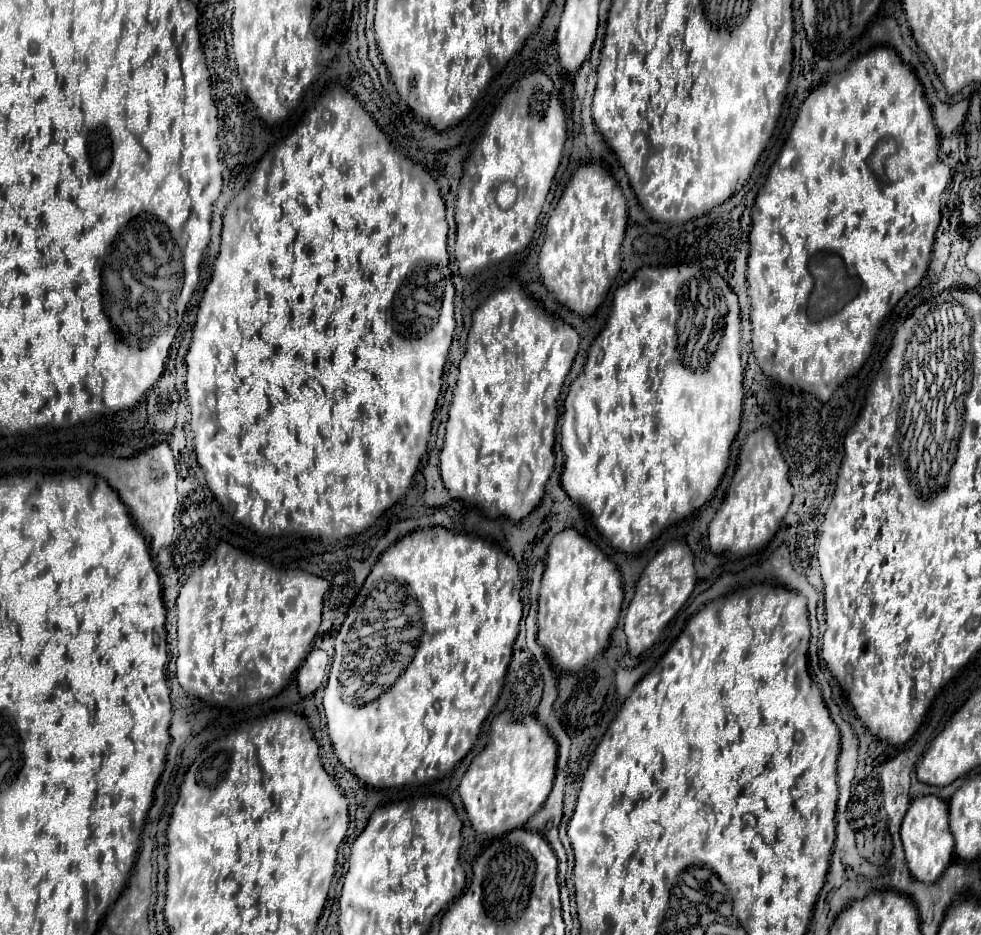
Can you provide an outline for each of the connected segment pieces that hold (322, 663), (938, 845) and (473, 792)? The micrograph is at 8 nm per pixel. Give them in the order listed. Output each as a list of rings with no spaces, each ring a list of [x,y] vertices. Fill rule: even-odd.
[[[314,648],[308,654],[308,658],[304,660],[304,664],[300,666],[298,676],[296,676],[298,692],[302,696],[310,696],[320,688],[320,684],[324,682],[324,676],[326,676],[326,664],[328,664],[328,658],[326,658],[324,650]]]
[[[936,796],[914,798],[904,816],[900,834],[902,834],[902,844],[904,844],[904,854],[910,874],[918,882],[926,882],[926,884],[936,882],[954,858],[954,836],[948,826],[948,804]]]
[[[510,712],[500,714],[492,722],[488,746],[472,760],[458,788],[472,828],[478,834],[490,836],[504,836],[522,828],[544,806],[552,790],[556,758],[556,740],[536,716],[520,716],[514,720]]]

